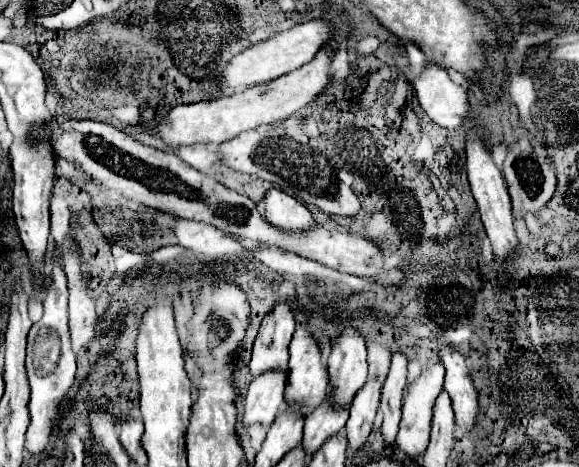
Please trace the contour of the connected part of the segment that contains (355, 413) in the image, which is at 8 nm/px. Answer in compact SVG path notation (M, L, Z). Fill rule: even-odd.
M379 380L367 382L363 386L363 390L359 390L355 394L355 400L349 408L351 416L347 420L347 442L349 442L351 450L359 450L365 446L365 442L371 434L379 398L381 398L381 382Z

